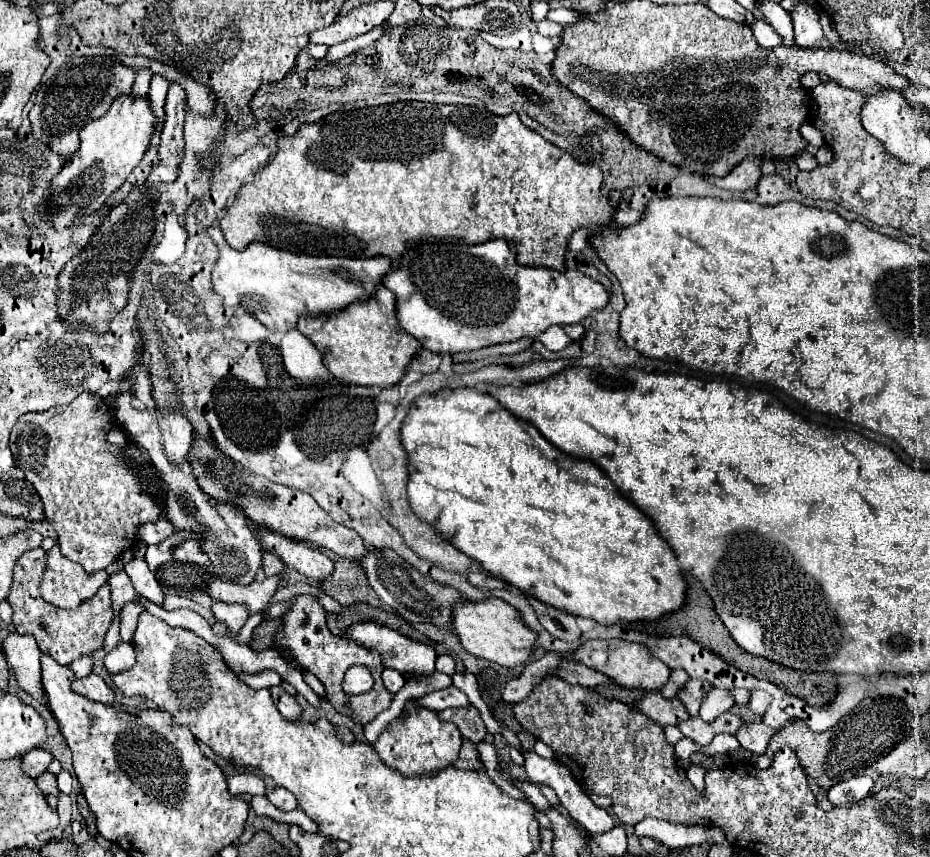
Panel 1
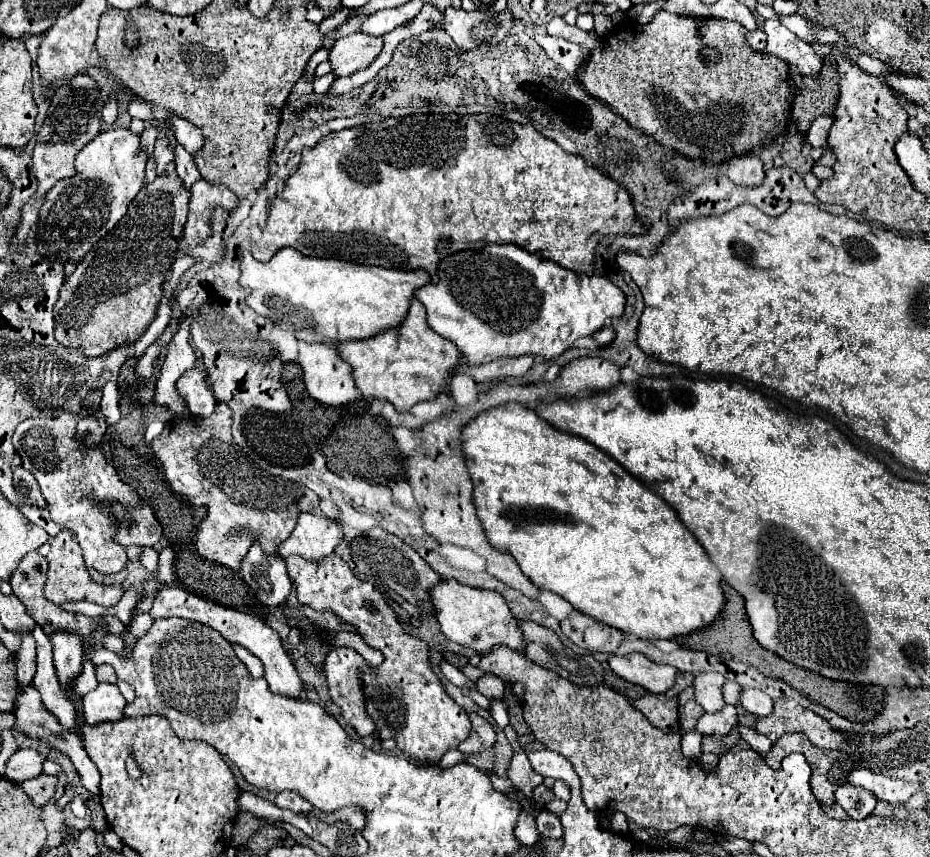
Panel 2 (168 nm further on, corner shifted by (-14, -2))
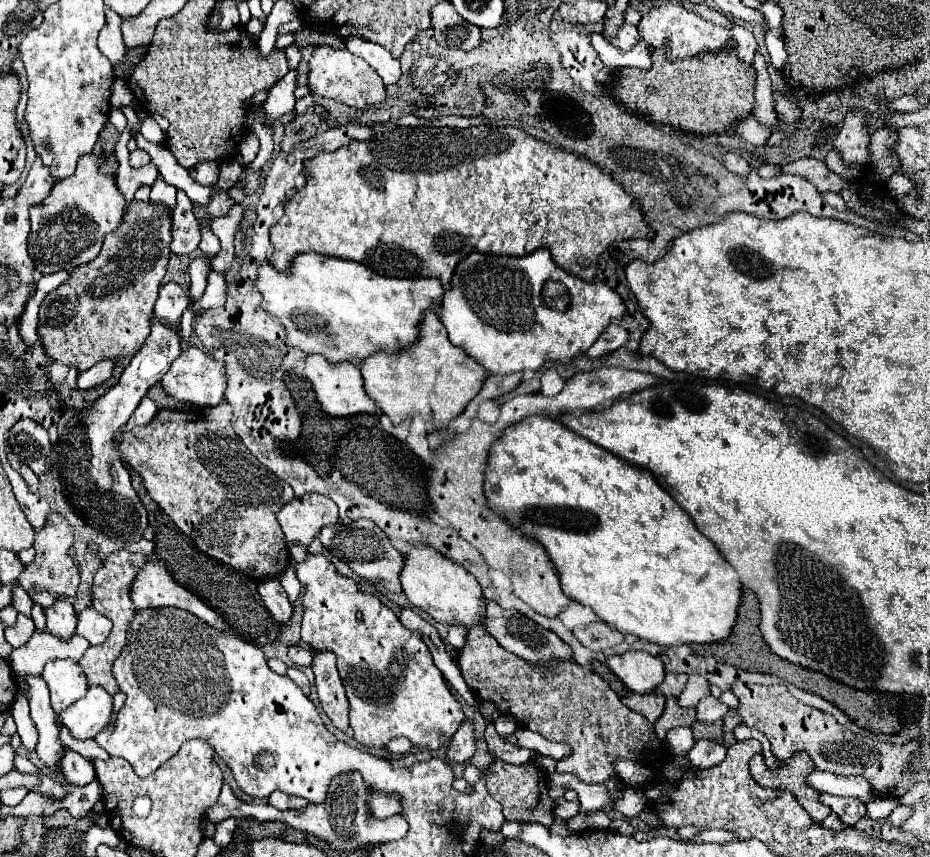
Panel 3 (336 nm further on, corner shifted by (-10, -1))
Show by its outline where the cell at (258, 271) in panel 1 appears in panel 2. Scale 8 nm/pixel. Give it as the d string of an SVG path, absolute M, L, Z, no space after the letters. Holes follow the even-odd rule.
M282 248L270 262L262 264L248 250L242 250L240 284L252 290L246 304L256 314L290 330L302 342L368 340L398 328L408 314L414 292L430 284L430 280L424 270L402 272L334 258L314 258L294 248Z

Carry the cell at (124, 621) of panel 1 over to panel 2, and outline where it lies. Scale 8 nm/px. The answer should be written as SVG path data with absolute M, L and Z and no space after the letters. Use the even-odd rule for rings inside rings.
M164 586L158 590L156 594L156 600L154 600L154 606L150 610L150 616L152 618L168 618L168 616L180 616L180 618L190 618L190 620L196 620L196 622L202 622L214 630L218 630L230 644L240 644L244 646L246 650L250 650L254 656L258 656L262 662L264 662L264 678L268 680L270 684L270 690L272 692L278 692L278 694L284 694L284 696L292 696L292 698L298 698L300 696L300 690L302 690L302 682L296 674L296 668L290 660L290 656L286 654L284 646L282 646L282 640L280 636L268 626L264 624L258 616L254 614L246 614L246 612L240 612L240 610L234 610L234 608L224 608L224 606L218 606L198 594L192 594L180 586Z

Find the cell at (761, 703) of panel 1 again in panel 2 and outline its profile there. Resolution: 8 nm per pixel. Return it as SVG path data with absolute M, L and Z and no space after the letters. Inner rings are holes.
M742 688L740 692L740 698L738 698L738 704L742 708L746 708L748 712L756 714L756 716L764 716L764 714L770 714L772 712L772 706L774 706L774 700L758 690L746 690Z

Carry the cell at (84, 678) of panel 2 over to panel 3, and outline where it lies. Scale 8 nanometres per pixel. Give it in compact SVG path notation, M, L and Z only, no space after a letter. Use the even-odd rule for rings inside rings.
M54 659L46 663L42 677L49 688L51 706L57 715L82 699L86 689L90 689L86 675L82 675L82 667L78 667L72 659Z

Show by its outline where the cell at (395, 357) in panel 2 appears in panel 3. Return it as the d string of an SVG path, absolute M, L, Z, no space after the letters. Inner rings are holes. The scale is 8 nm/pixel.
M426 311L414 347L406 347L406 351L398 351L398 355L378 351L378 355L370 355L370 359L362 361L360 371L368 397L374 399L394 425L406 417L420 415L426 423L434 423L434 429L446 427L450 419L458 417L484 381L484 369L448 341L448 331L434 311Z

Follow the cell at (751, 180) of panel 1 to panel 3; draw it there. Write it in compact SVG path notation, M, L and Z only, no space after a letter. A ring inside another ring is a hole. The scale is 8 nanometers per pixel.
M728 153L728 155L724 157L724 167L726 167L728 171L740 175L740 177L746 177L746 175L750 173L748 161L746 161L744 157L740 157L738 153Z

